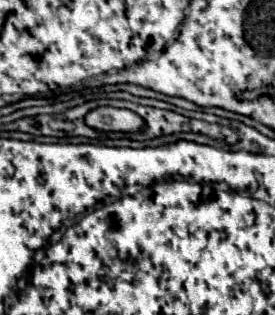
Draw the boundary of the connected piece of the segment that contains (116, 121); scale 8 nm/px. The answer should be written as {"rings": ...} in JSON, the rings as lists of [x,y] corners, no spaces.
{"rings":[[[96,107],[84,117],[84,123],[96,131],[138,133],[146,129],[146,121],[138,113],[116,107]]]}

